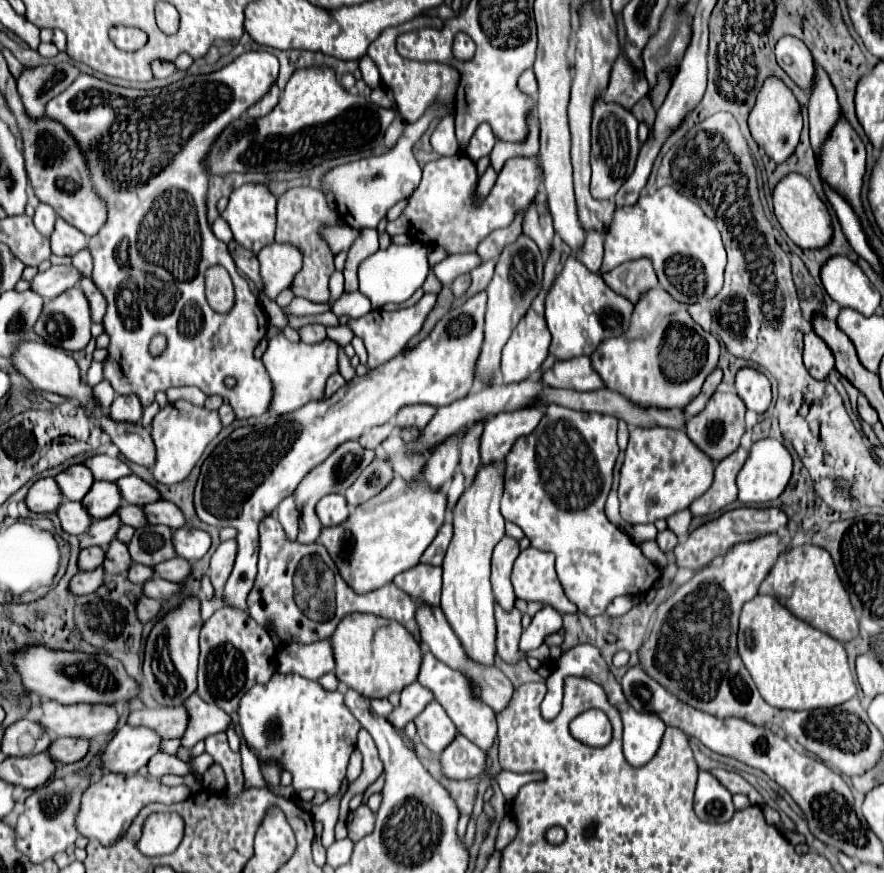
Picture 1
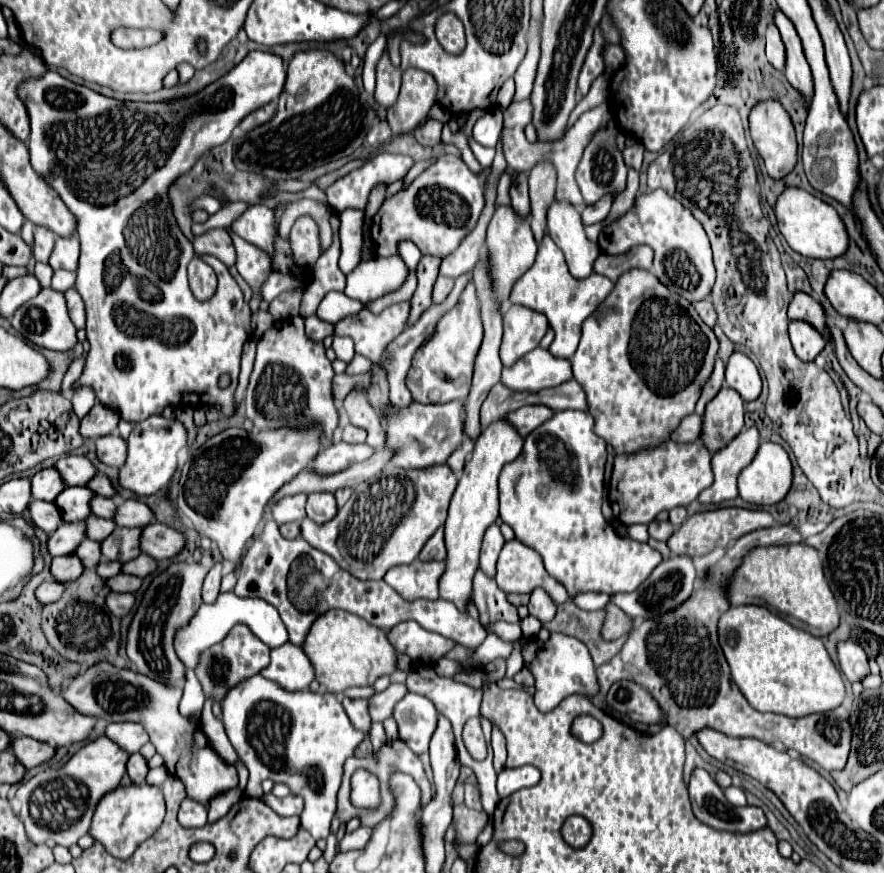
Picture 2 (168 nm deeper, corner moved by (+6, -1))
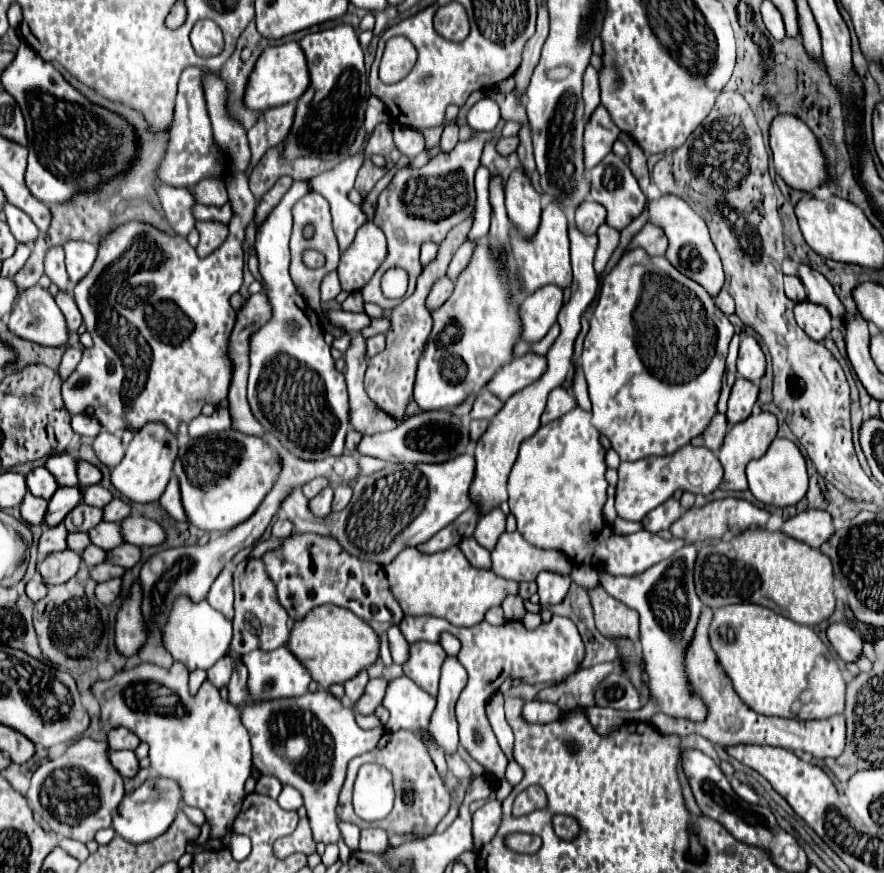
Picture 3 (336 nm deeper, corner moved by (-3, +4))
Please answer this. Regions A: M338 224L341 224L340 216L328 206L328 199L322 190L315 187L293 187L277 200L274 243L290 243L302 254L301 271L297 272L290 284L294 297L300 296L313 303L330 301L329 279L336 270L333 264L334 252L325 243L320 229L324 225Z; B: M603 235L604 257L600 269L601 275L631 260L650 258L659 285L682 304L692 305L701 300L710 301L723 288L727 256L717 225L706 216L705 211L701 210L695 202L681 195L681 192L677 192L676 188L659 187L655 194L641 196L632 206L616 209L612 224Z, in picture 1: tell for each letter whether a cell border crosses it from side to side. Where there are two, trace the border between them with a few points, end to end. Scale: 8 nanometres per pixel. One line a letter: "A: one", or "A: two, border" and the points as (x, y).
A: one
B: one

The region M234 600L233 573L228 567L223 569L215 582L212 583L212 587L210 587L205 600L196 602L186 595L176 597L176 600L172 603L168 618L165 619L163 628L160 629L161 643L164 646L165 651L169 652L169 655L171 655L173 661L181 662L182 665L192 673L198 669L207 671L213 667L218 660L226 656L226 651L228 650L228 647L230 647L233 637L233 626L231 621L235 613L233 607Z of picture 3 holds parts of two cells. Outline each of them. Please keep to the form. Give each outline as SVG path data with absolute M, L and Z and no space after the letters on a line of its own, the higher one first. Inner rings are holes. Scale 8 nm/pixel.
M226 567L220 572L218 578L212 583L205 600L211 608L220 612L225 619L232 621L235 613L233 607L235 595L233 591L233 573L230 568Z
M180 595L173 601L160 634L161 643L173 661L181 662L192 673L198 669L207 671L226 656L233 637L233 626L231 620L211 608L206 600L196 602L186 595Z

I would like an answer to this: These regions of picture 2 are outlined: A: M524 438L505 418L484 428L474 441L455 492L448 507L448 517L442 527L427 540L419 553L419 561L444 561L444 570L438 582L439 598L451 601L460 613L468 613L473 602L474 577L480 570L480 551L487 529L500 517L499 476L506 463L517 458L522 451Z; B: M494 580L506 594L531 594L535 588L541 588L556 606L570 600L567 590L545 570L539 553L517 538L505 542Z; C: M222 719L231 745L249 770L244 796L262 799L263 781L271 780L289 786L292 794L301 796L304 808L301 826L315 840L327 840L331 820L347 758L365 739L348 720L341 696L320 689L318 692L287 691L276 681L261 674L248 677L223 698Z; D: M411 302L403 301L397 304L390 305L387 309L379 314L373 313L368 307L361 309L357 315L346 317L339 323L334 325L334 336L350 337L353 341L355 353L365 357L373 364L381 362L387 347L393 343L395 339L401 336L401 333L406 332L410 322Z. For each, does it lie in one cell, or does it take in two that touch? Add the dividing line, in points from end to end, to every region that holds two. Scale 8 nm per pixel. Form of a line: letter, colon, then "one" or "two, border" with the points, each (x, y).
A: two, border (444, 526), (444, 543), (444, 560)
B: one
C: one
D: one

